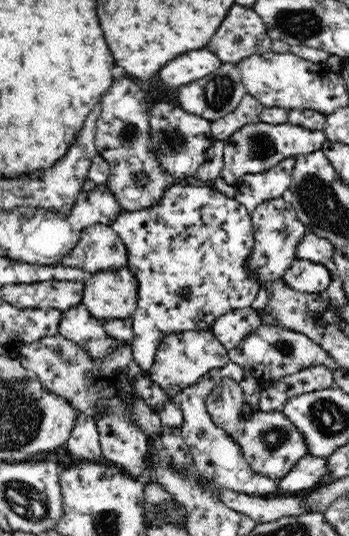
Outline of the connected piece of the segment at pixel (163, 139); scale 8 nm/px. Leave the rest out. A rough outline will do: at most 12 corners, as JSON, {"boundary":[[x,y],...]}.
{"boundary":[[173,102],[149,107],[149,150],[187,182],[215,144],[211,122]]}

